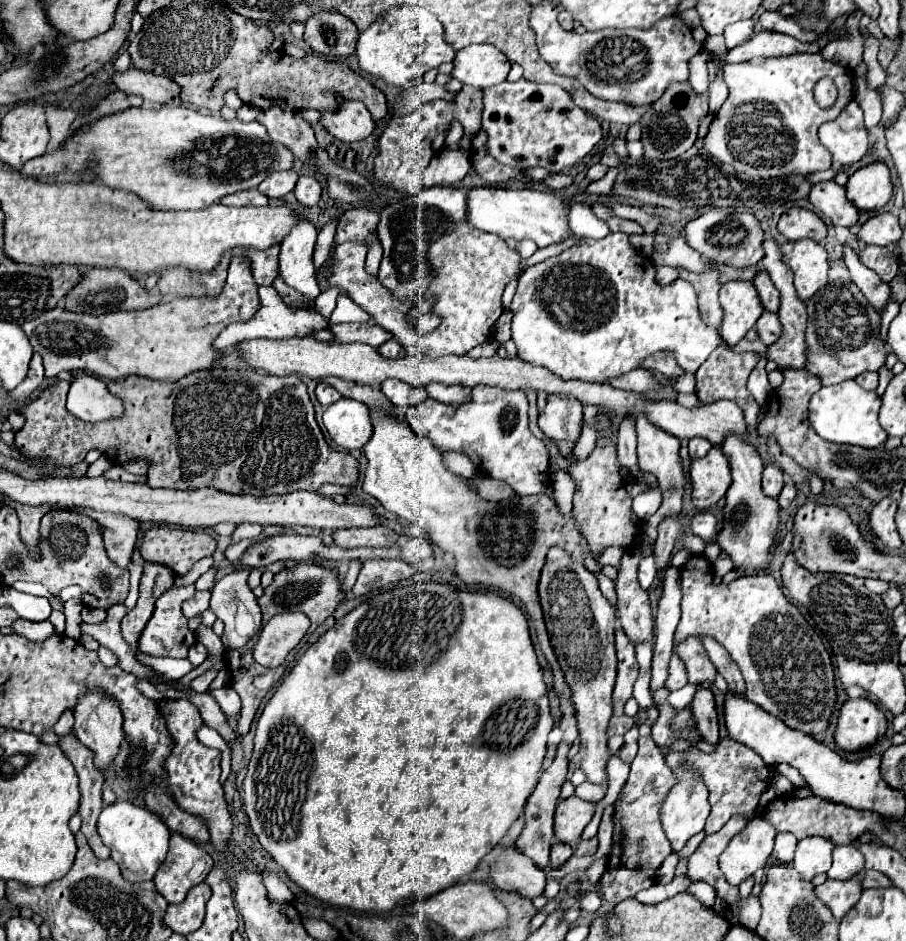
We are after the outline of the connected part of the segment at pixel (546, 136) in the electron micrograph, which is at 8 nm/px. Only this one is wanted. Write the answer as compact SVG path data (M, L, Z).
M529 79L503 81L483 89L483 131L487 133L487 151L503 165L527 169L543 167L559 173L583 159L601 139L601 125L589 113L581 111L565 89Z

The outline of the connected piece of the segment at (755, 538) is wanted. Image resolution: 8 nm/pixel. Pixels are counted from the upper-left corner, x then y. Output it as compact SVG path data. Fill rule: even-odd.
M727 435L721 445L723 453L729 459L733 483L727 489L727 503L723 509L723 525L717 537L717 545L723 553L735 563L735 571L743 575L757 575L769 567L773 559L773 547L777 545L779 529L779 503L773 497L767 497L761 489L761 471L763 461L757 449L739 435Z

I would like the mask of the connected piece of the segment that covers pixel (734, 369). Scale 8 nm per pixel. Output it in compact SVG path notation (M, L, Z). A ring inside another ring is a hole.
M717 345L717 349L709 355L709 359L695 371L695 393L697 393L699 401L713 403L717 399L731 399L743 409L747 425L755 425L761 407L757 405L755 399L751 401L751 395L749 395L745 383L747 383L751 369L755 369L755 365L759 363L759 359L761 359L759 353L737 353L737 351L729 349L727 345ZM743 389L745 389L745 395L743 395Z

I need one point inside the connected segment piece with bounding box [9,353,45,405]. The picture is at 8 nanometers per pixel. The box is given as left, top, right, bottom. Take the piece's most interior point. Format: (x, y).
(21, 393)

